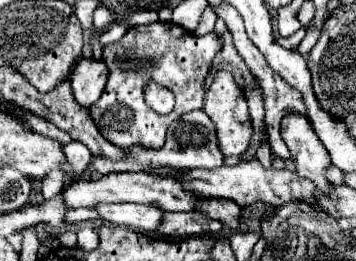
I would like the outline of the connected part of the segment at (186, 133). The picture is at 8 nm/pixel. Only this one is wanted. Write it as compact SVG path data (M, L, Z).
M192 110L184 116L180 116L166 134L166 144L160 150L144 150L144 148L126 148L126 154L130 154L122 162L110 162L104 156L92 158L92 170L98 174L108 172L132 172L132 170L148 170L150 166L172 166L172 168L218 168L224 166L224 154L220 154L218 138L216 138L216 126L214 122L202 112Z

